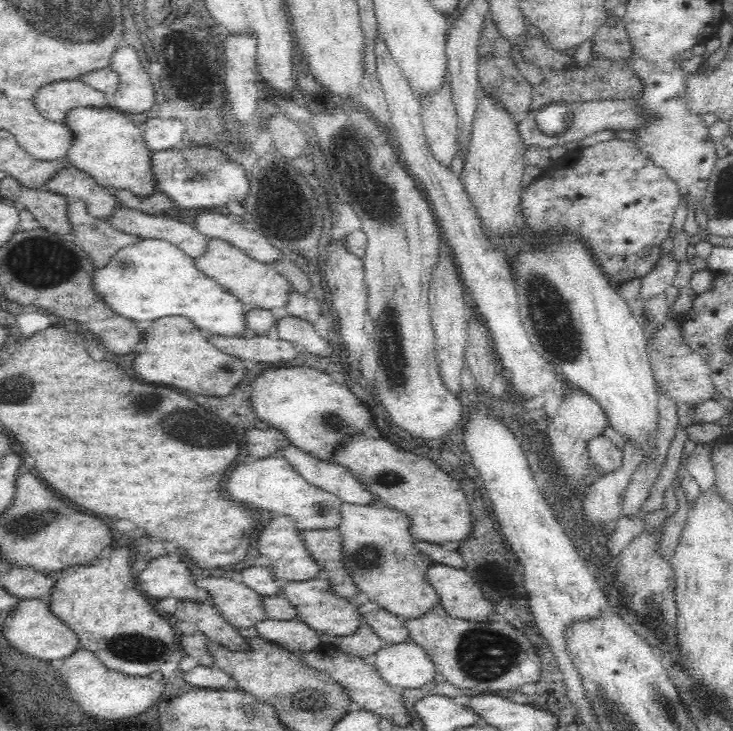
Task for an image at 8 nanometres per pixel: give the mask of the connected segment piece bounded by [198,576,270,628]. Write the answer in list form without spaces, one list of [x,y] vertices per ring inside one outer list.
[[[212,576],[198,582],[212,593],[214,603],[235,627],[255,628],[270,618],[266,597],[243,584],[238,577]]]

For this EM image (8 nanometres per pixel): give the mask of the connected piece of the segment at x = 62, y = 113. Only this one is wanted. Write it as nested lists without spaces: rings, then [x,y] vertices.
[[[80,79],[46,84],[34,101],[45,118],[58,123],[64,123],[69,113],[77,108],[114,108],[111,96]]]

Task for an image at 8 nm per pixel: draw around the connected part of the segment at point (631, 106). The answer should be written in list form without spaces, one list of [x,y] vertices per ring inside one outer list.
[[[644,94],[623,99],[568,103],[566,106],[572,111],[572,113],[574,113],[574,122],[572,122],[566,130],[559,134],[554,134],[554,136],[549,136],[538,128],[538,124],[535,122],[536,114],[531,111],[520,124],[520,134],[525,138],[526,146],[530,146],[530,144],[538,144],[550,148],[554,145],[564,144],[564,142],[581,140],[598,131],[642,130],[642,128],[648,128],[663,120],[663,115],[660,112],[651,110],[649,104],[647,104],[644,98]]]

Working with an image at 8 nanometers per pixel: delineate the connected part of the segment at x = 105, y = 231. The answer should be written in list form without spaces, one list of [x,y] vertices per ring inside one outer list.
[[[71,200],[68,215],[74,227],[76,243],[92,254],[97,269],[107,268],[120,250],[144,242],[142,237],[114,228],[110,220],[92,218],[82,200]]]

